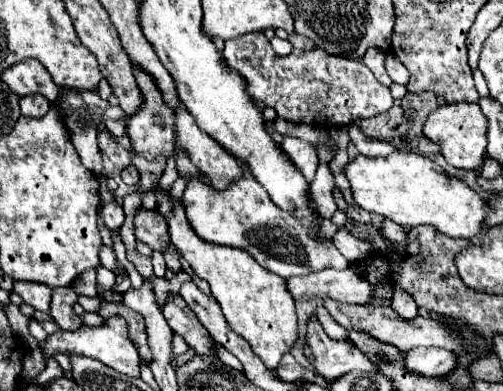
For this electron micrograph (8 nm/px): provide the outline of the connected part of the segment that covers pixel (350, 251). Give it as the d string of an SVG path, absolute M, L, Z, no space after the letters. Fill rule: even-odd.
M344 227L332 237L336 249L352 263L352 261L360 261L360 259L366 259L370 253L372 253L372 247L368 241L362 241L362 239L356 239L354 235L350 235Z

